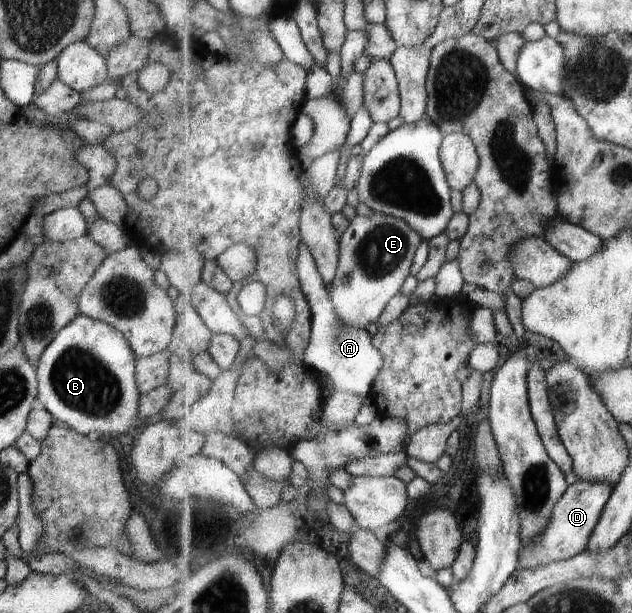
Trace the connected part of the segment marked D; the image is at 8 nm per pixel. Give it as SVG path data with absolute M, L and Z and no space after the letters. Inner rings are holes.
M581 479L570 486L555 509L553 520L551 520L547 532L541 534L535 542L524 544L522 547L523 566L529 570L537 570L543 566L551 566L555 562L563 562L578 557L587 551L615 488L616 486L611 486L611 482L593 484Z

